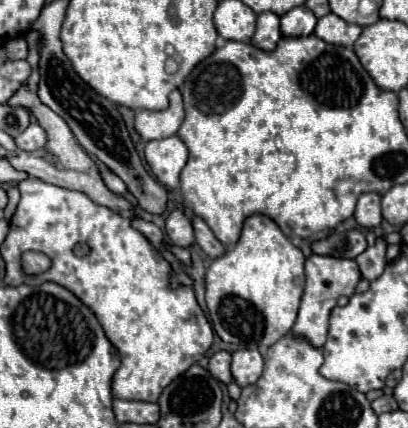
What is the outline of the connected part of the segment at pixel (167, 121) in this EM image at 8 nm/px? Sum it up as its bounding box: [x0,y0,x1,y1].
[134,91,184,141]

